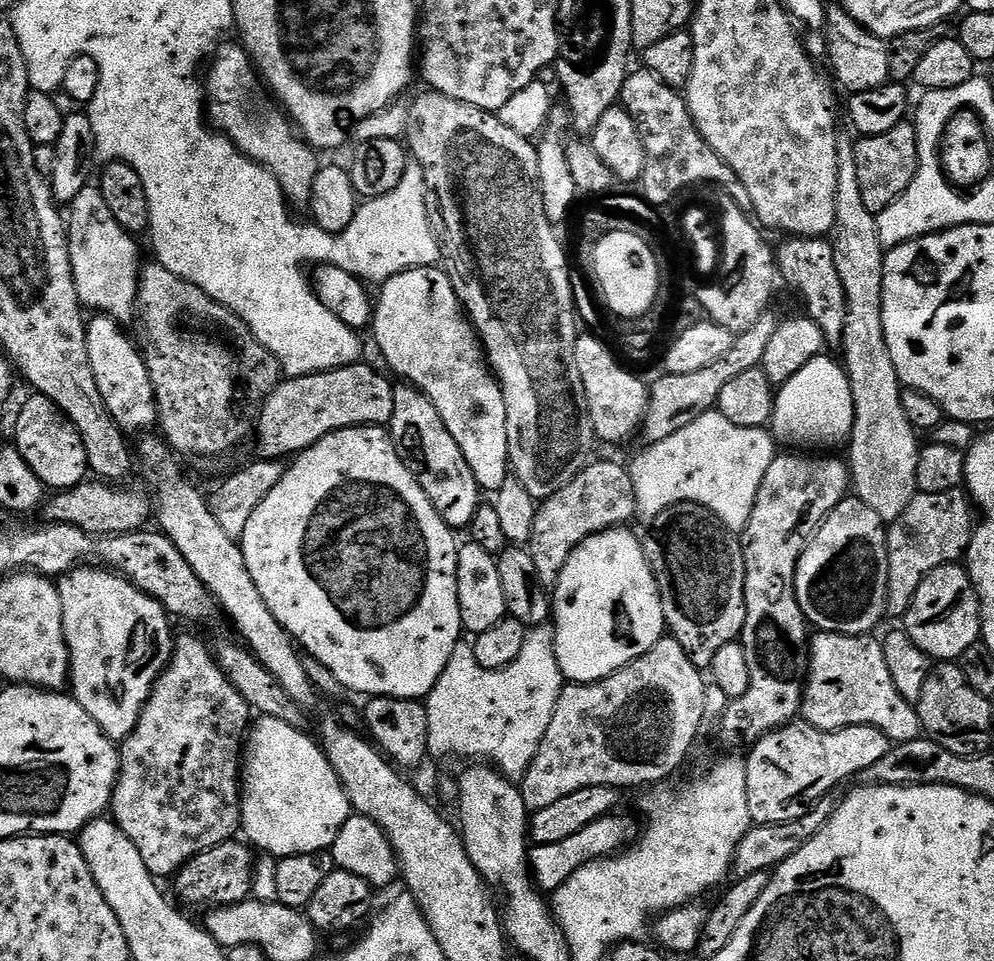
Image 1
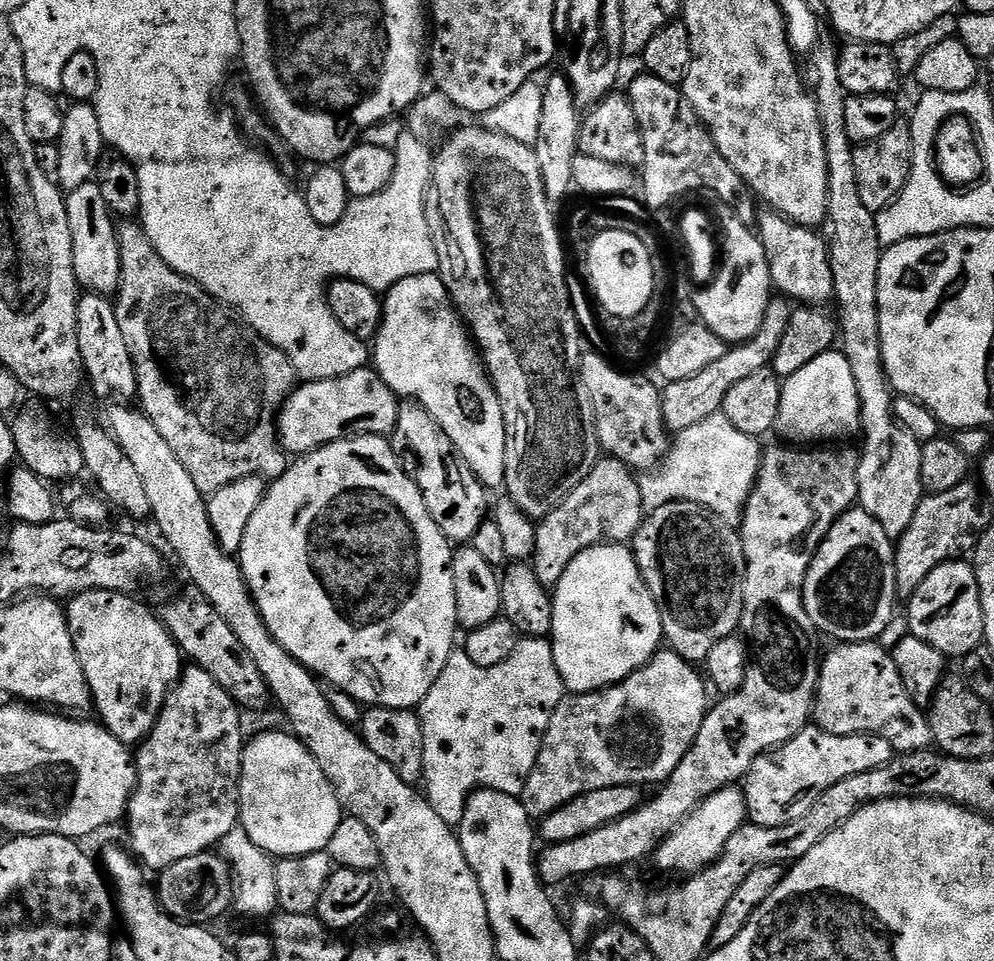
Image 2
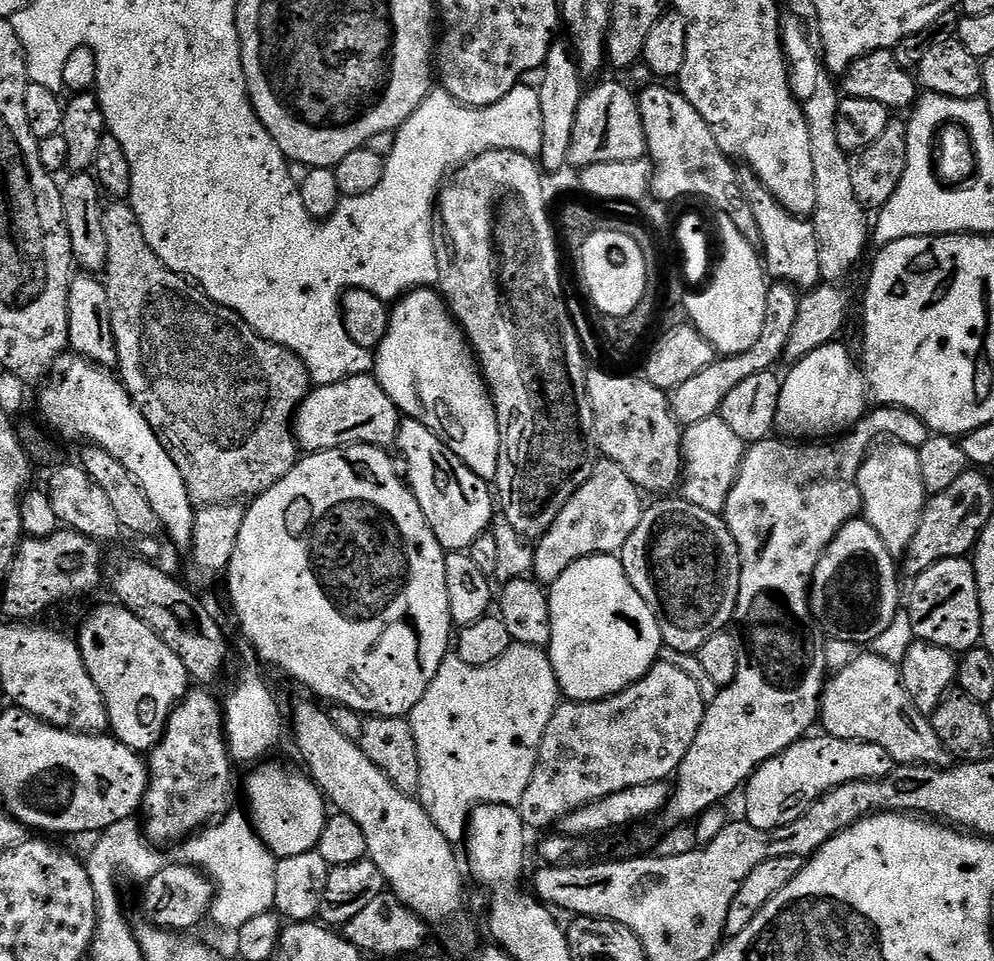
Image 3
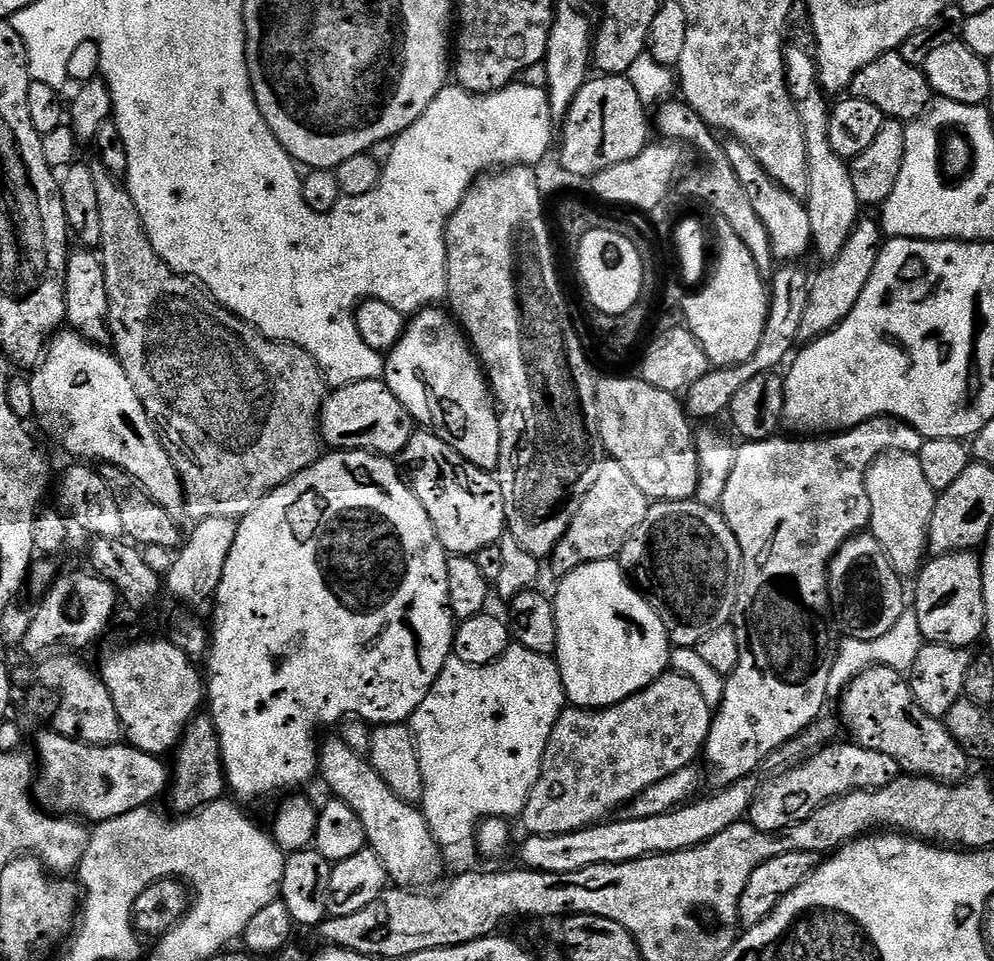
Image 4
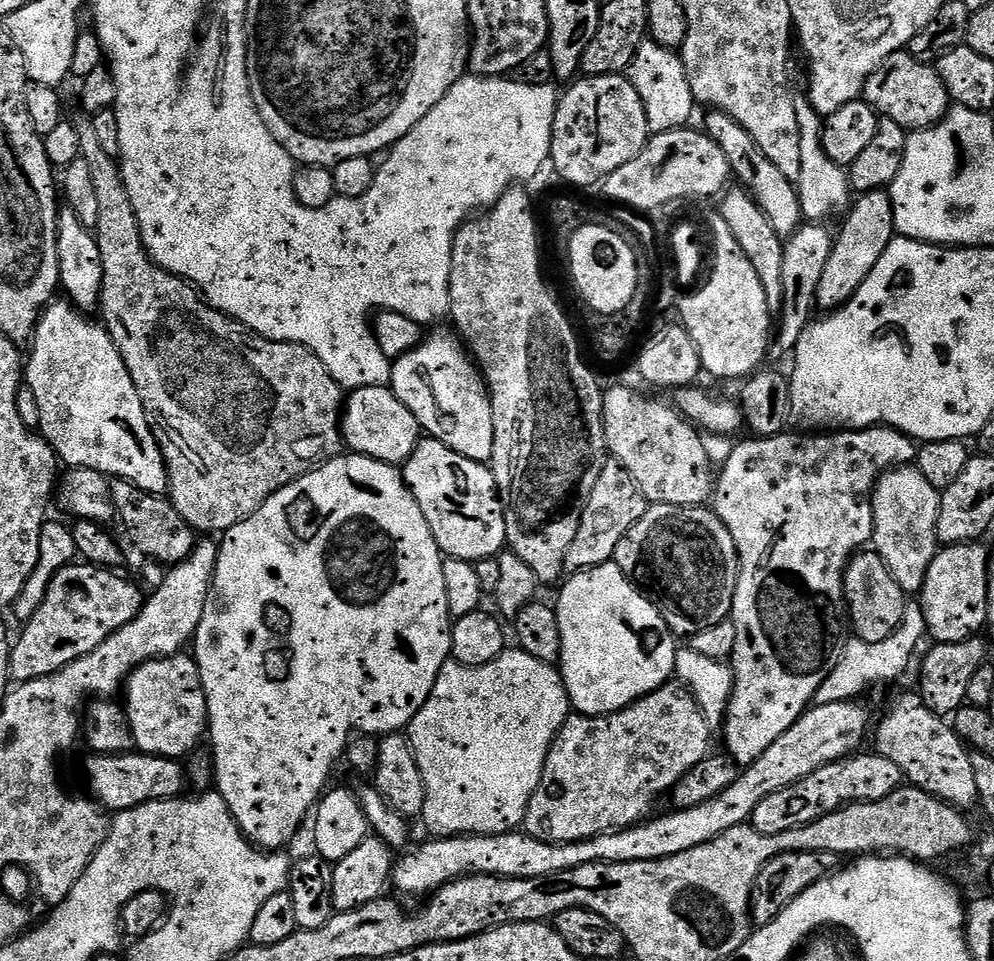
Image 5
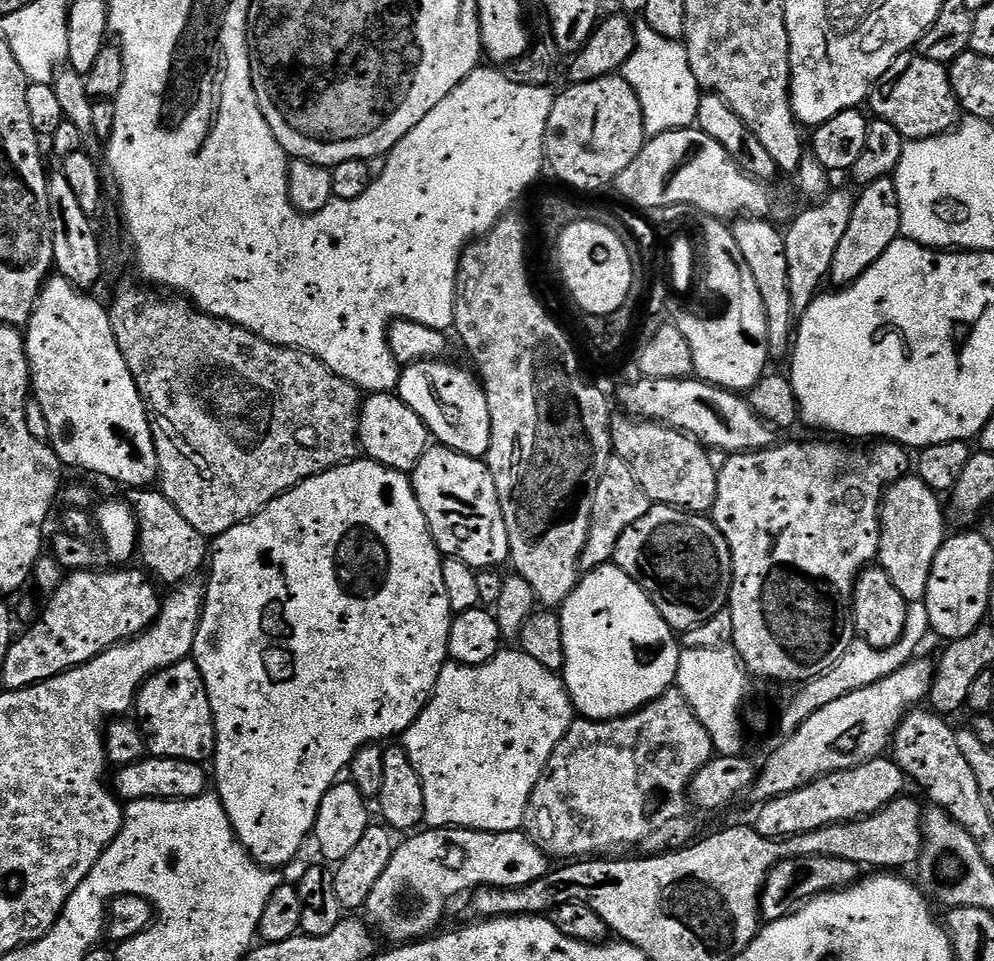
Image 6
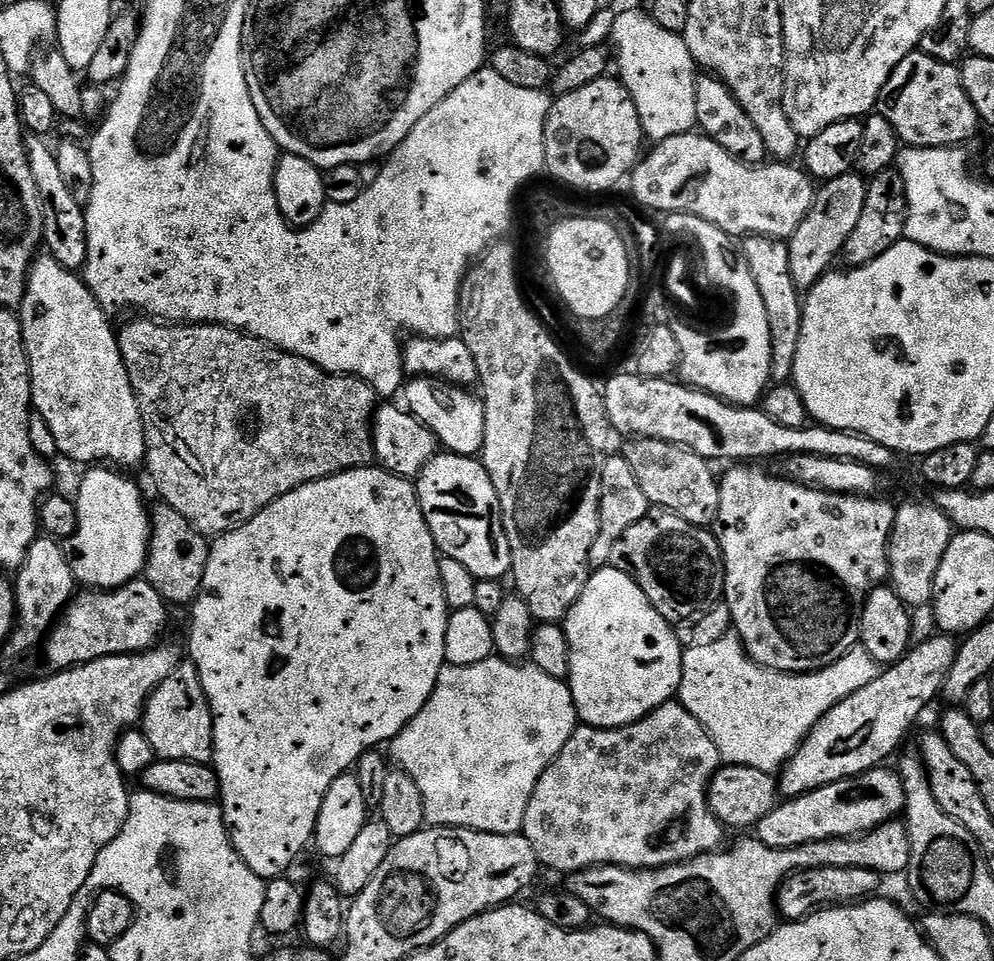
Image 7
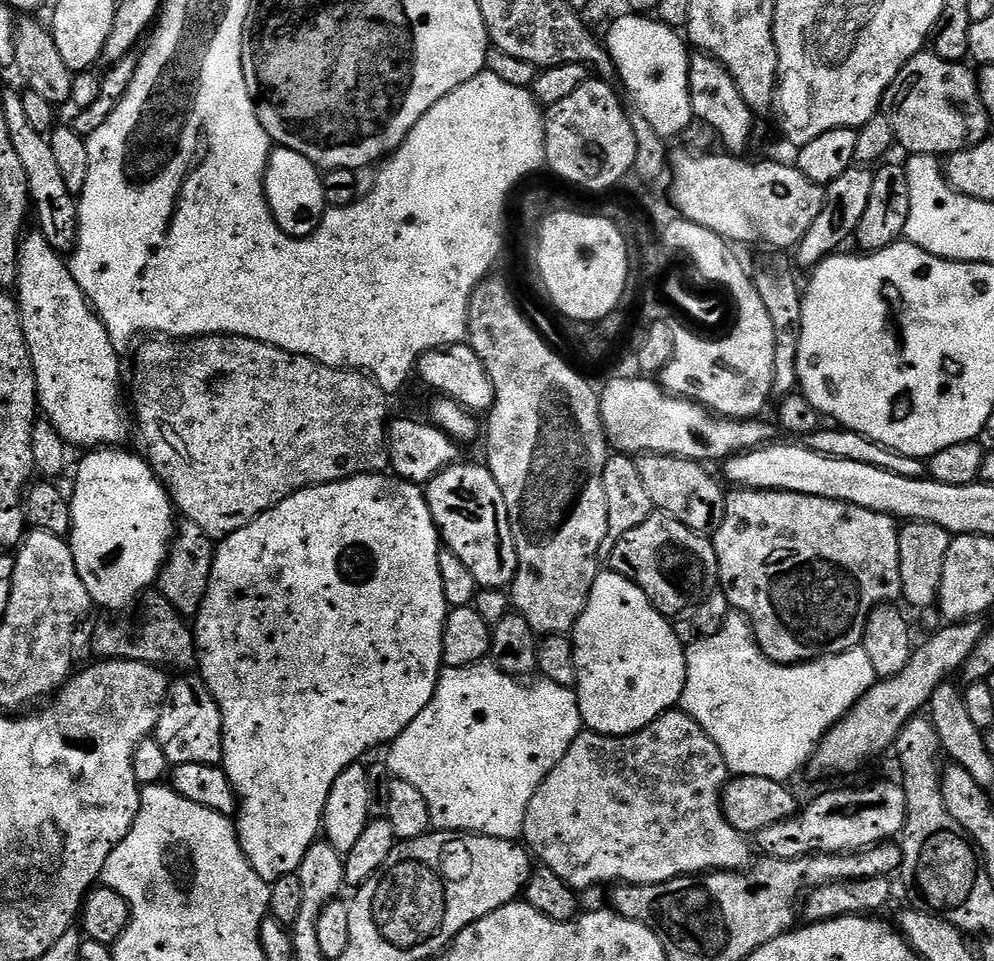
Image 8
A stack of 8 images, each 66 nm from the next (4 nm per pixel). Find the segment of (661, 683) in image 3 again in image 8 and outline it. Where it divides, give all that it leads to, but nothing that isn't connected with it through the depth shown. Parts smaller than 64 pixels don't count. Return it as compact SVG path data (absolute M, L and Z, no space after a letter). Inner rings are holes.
M682 710L664 712L654 722L650 722L650 726L625 736L604 736L601 732L582 730L578 738L570 742L570 750L562 754L562 762L558 762L558 766L554 766L554 770L546 774L542 786L538 786L534 798L530 798L522 840L543 867L554 870L554 874L562 877L573 890L592 888L595 884L606 883L607 880L616 880L612 882L620 884L661 884L670 882L676 876L694 876L701 872L739 872L753 863L754 848L749 837L736 832L734 826L730 826L724 813L722 797L729 779L730 773L722 758L722 750L718 750L710 734L706 734L706 730L702 730L702 726L698 726L698 722L694 722L694 718L690 718Z

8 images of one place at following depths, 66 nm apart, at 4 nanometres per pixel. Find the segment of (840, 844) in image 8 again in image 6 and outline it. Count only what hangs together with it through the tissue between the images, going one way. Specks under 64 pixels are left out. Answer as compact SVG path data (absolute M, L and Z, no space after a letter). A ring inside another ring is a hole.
M887 755L862 762L850 770L838 770L834 774L819 776L814 782L769 800L759 809L754 827L758 834L771 840L783 840L803 832L813 832L831 824L857 820L882 810L899 796L905 795L906 777L895 759Z

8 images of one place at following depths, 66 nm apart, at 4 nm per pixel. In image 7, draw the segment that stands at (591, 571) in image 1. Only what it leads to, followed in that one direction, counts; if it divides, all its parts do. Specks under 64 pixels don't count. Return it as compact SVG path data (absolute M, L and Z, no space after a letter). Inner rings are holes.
M606 567L597 568L591 573L586 582L586 586L582 590L582 594L578 598L578 602L574 602L574 606L568 612L566 619L562 624L566 638L570 642L570 670L568 671L568 679L566 681L569 688L572 689L572 697L576 703L577 717L587 727L590 728L621 728L627 724L638 722L646 714L650 714L658 706L669 703L679 693L680 683L682 682L682 658L684 657L684 649L680 647L678 638L676 637L675 627L669 621L662 618L662 614L658 614L658 610L654 610L654 606L646 598L646 594L632 581L631 576L621 568Z

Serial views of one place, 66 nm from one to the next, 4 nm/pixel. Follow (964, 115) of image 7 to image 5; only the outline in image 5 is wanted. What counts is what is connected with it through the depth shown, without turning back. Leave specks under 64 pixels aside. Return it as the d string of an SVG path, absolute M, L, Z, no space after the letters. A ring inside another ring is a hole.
M907 50L886 58L886 62L870 74L862 98L876 111L877 116L898 122L898 126L906 130L933 128L950 111L948 91L935 67L918 62Z

